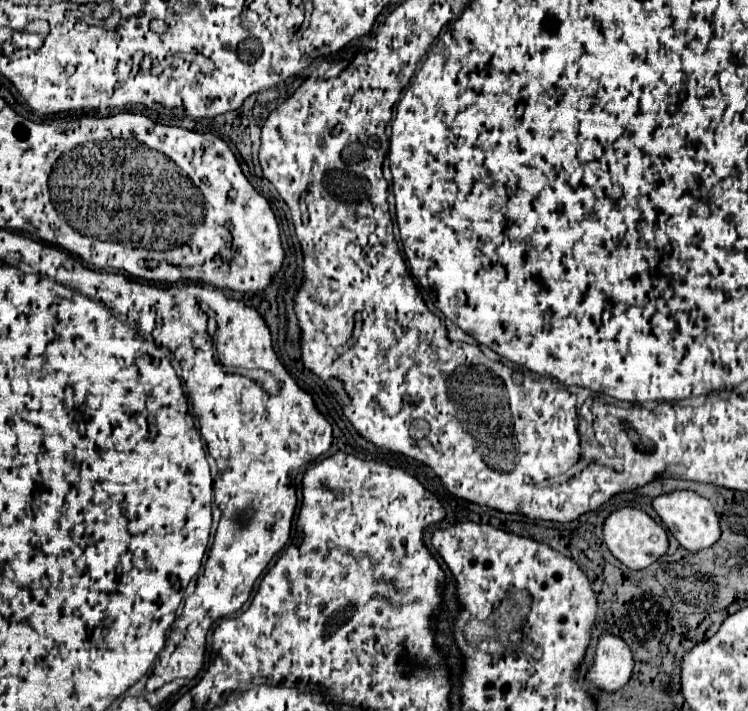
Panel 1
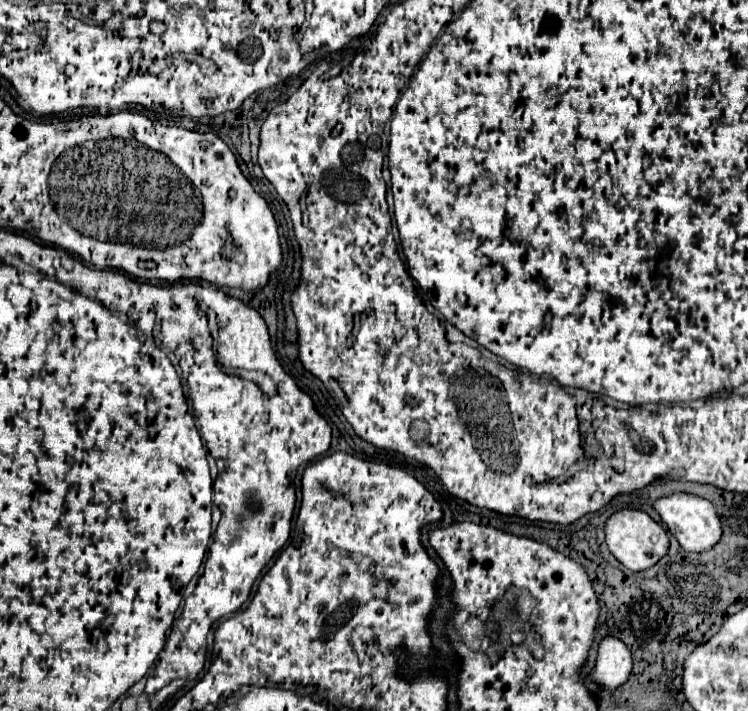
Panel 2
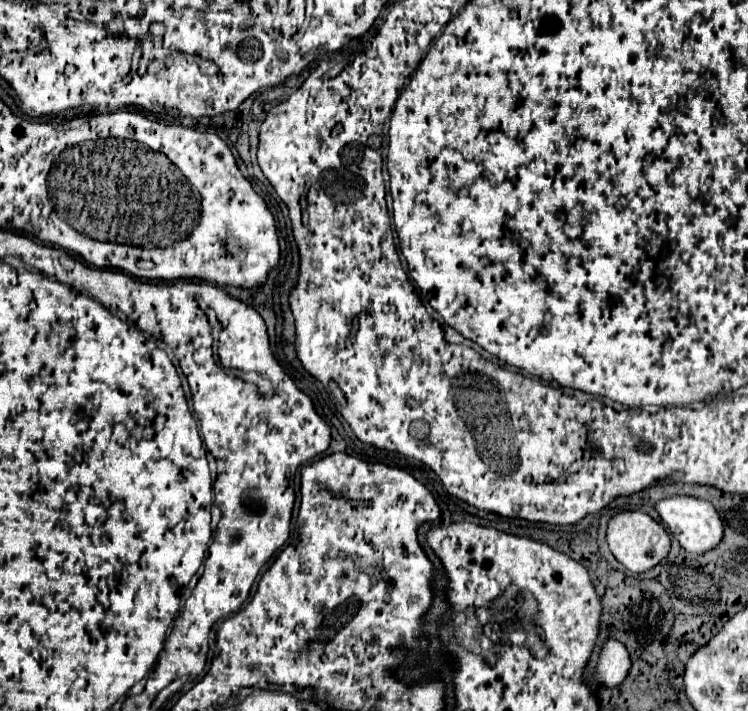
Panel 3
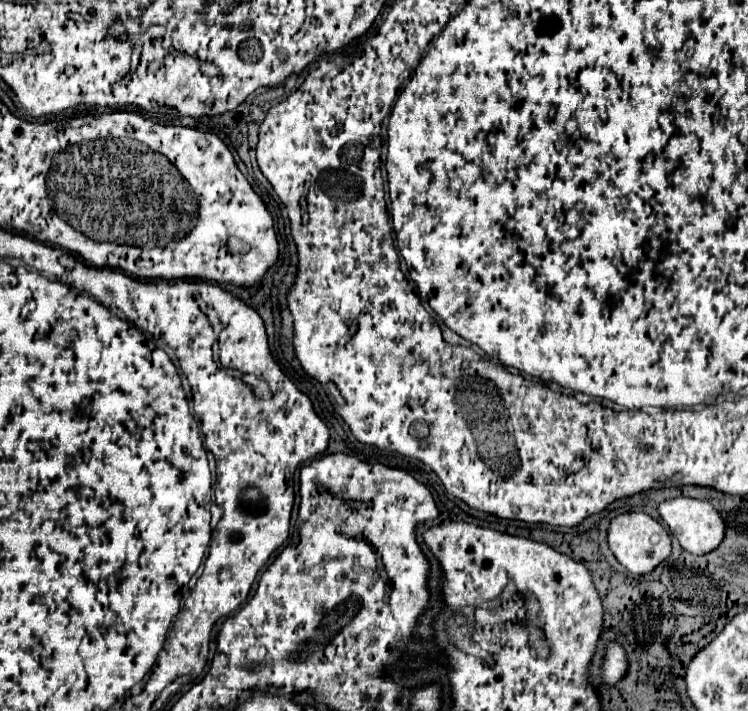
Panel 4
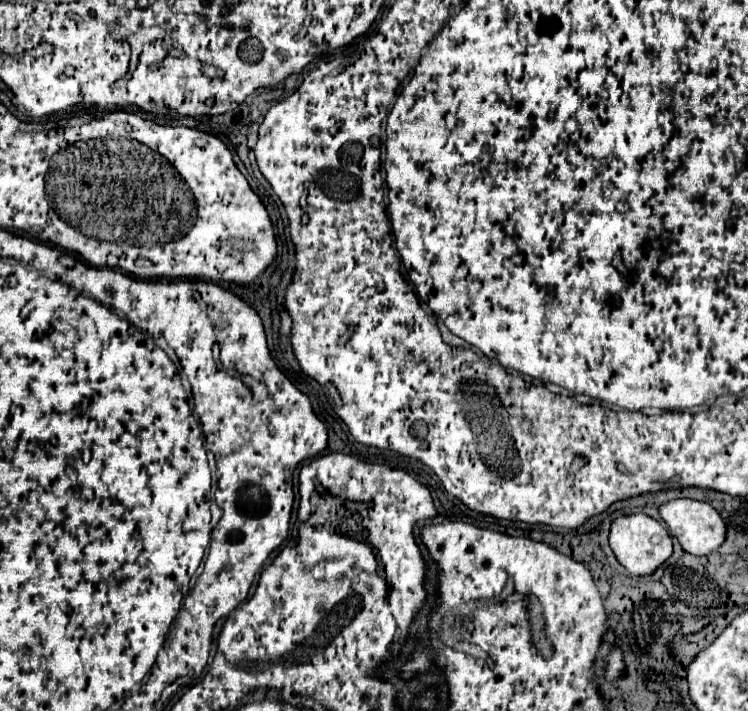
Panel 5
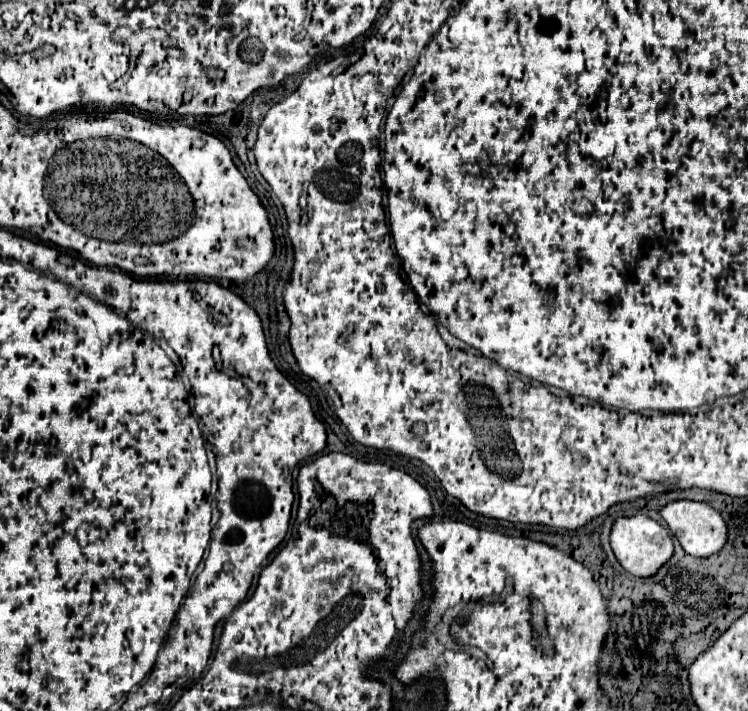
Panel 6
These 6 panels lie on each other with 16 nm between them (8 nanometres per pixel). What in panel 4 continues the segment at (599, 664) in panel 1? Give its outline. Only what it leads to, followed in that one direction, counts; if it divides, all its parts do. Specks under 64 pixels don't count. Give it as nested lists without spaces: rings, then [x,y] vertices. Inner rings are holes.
[[[610,642],[604,664],[602,664],[602,678],[608,684],[616,684],[618,680],[622,680],[622,676],[628,670],[628,662],[626,662],[626,652],[620,644]]]

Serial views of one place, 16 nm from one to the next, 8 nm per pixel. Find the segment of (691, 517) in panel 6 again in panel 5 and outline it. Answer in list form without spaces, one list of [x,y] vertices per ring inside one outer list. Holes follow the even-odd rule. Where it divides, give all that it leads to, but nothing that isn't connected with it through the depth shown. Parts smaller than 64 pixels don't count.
[[[688,498],[670,500],[660,506],[660,516],[668,524],[670,534],[676,536],[680,546],[692,556],[708,556],[708,554],[716,552],[726,540],[726,524],[724,524],[722,516],[708,502],[688,500]]]

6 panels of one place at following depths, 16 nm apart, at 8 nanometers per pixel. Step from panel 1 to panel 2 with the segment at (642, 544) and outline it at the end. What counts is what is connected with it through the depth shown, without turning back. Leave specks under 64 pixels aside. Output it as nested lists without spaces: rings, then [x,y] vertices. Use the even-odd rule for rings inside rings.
[[[626,508],[626,510],[616,512],[608,520],[608,524],[606,524],[606,544],[608,544],[610,552],[616,556],[616,560],[622,562],[628,570],[644,572],[668,554],[670,538],[668,538],[668,532],[662,528],[662,524],[654,522],[646,512]]]

